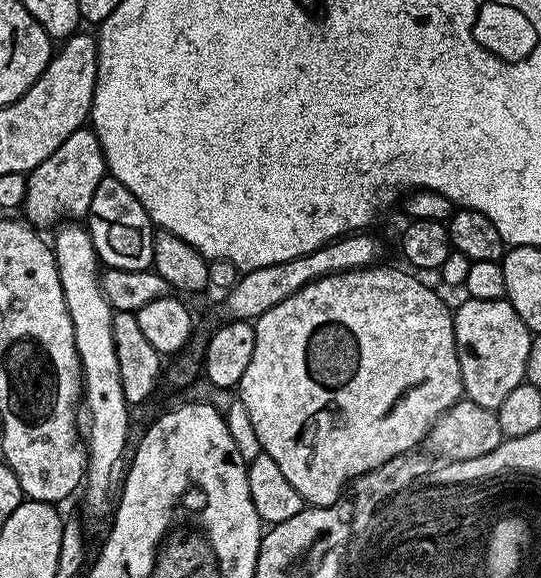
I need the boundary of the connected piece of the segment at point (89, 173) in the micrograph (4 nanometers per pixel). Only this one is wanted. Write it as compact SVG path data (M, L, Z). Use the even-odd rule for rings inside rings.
M90 127L74 131L74 135L70 135L70 139L66 139L66 143L62 143L62 147L50 155L50 159L38 163L38 167L27 174L23 216L33 227L55 226L65 218L87 218L90 199L94 199L94 191L98 191L98 183L102 183L105 175L104 152L98 143L98 135Z

